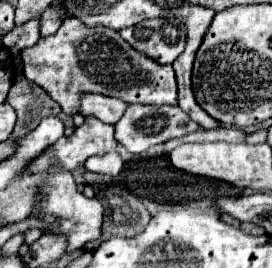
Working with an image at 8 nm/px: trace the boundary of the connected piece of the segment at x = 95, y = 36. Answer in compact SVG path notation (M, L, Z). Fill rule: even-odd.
M66 19L54 35L40 39L20 55L24 61L24 77L40 85L66 115L78 113L80 97L84 93L100 93L126 103L176 105L176 79L172 65L156 65L152 59L146 59L146 55L132 49L118 31L104 25L88 27L80 19Z

